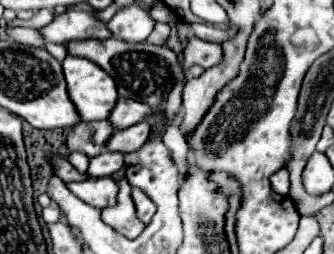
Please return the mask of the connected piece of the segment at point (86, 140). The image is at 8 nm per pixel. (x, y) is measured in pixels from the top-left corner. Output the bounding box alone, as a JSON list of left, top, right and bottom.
[66,120,114,156]

